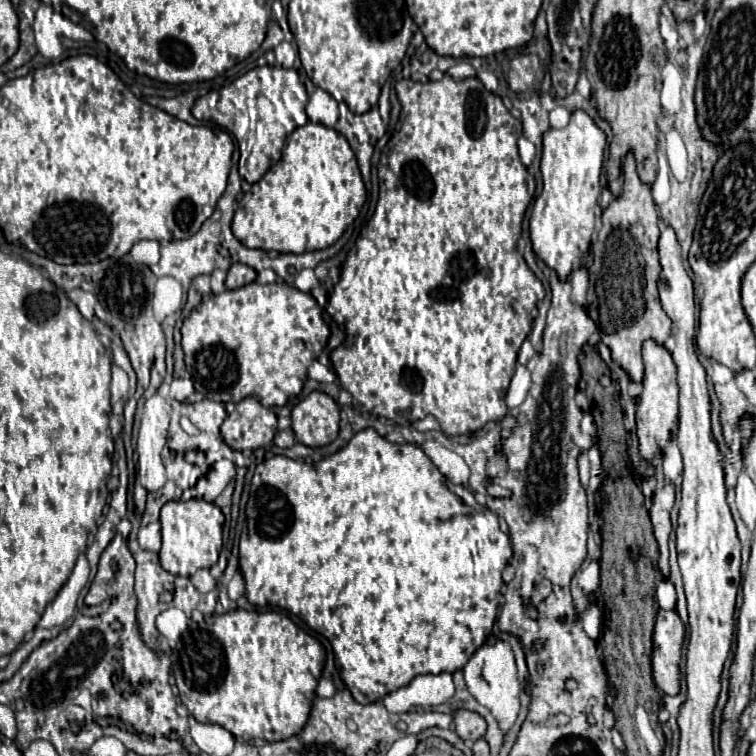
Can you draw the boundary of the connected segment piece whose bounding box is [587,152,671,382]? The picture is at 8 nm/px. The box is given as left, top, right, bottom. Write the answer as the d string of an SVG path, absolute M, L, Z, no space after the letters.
M631 152L623 160L623 190L603 210L601 230L593 246L593 264L589 266L591 290L587 294L587 310L599 328L601 340L609 346L611 358L631 376L631 380L643 380L641 344L647 338L659 344L671 334L671 318L663 312L657 294L657 276L661 272L657 258L659 226L655 216L655 204L651 188L641 182L635 156Z

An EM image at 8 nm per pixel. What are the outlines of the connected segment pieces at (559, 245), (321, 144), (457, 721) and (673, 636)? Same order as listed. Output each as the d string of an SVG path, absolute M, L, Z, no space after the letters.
M585 110L571 112L567 128L555 130L549 128L543 134L543 154L541 154L541 174L543 174L543 192L535 200L529 232L535 254L553 268L561 280L569 276L573 268L579 266L585 258L585 252L591 242L595 226L595 206L601 192L599 176L603 166L605 150L605 132L593 122Z
M307 122L285 142L283 156L243 194L233 216L233 234L247 248L301 254L331 246L359 216L367 190L345 136Z
M457 710L453 718L453 726L455 726L457 736L463 742L477 742L479 738L485 736L485 730L487 730L485 720L479 714L469 712L469 710Z
M659 610L653 630L653 680L665 694L679 692L679 660L685 626L675 610Z

